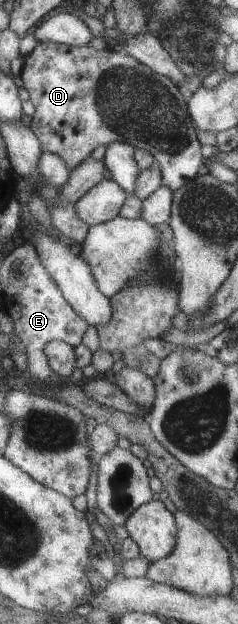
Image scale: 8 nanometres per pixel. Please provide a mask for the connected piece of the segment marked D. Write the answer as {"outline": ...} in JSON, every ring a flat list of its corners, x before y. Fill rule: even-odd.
{"outline":[[39,42,24,59,21,77,30,101,36,108,30,128,41,140,44,152,59,154,71,170,91,157,97,146,127,142,136,150,144,149,162,168,164,182,174,192,200,176,205,168,207,149,197,136,197,126,190,114,189,96,171,78,157,74,123,50,95,50,93,46,71,47,57,42]]}

